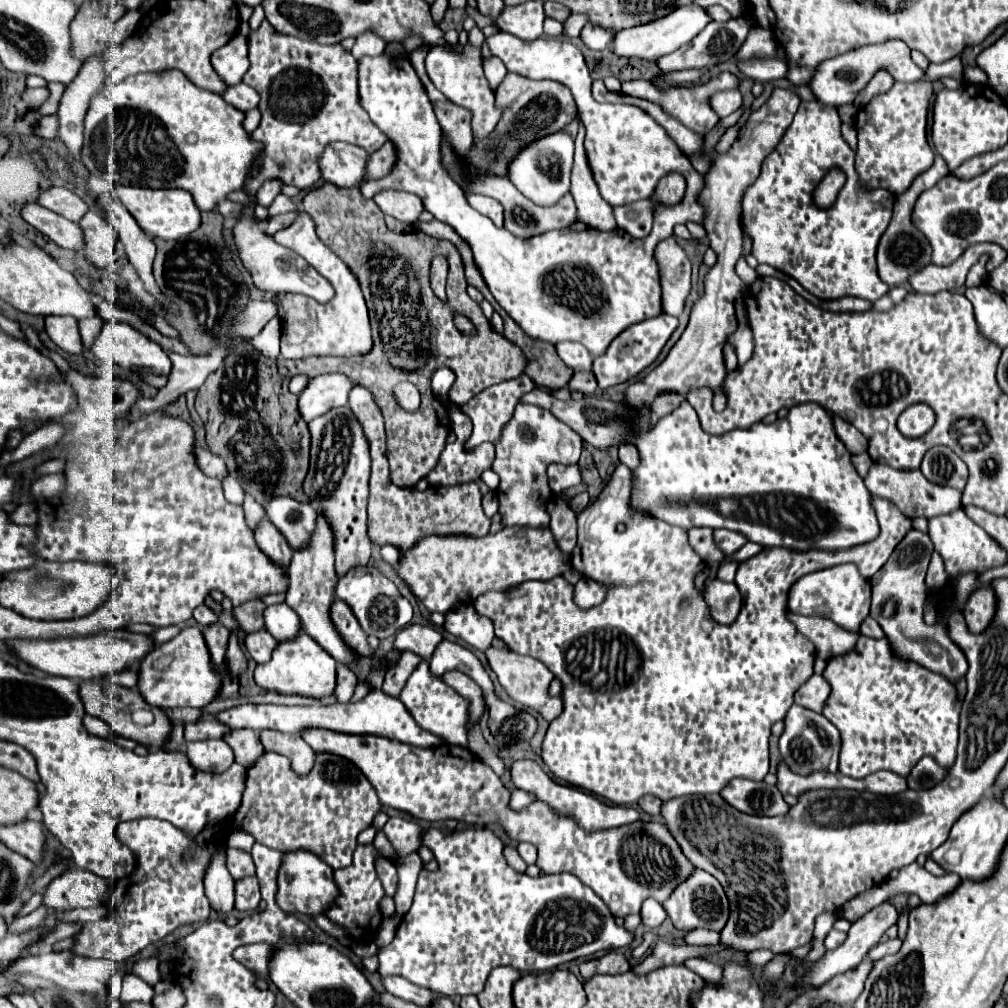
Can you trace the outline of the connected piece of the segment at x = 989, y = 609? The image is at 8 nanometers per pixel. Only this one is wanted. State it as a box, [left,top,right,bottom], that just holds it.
[962,588,996,634]

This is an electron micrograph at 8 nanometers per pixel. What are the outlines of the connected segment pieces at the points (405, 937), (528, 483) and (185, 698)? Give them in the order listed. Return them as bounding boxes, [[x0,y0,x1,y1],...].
[[380,818,634,996],[492,402,582,526],[138,626,220,710]]

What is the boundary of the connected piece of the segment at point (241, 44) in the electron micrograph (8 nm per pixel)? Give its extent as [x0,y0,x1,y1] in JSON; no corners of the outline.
[212,34,250,86]

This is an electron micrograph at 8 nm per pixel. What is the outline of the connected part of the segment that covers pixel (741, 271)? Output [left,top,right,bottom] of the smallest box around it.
[736,258,756,284]

